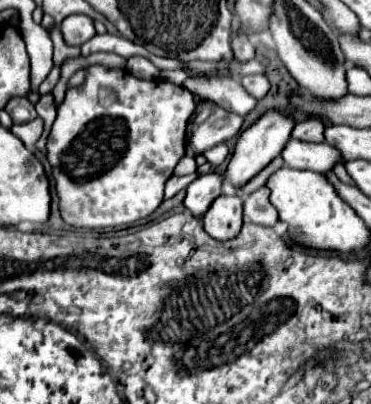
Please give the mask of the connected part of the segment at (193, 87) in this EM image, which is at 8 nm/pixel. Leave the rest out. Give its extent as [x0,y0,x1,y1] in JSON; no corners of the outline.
[183,76,257,116]

